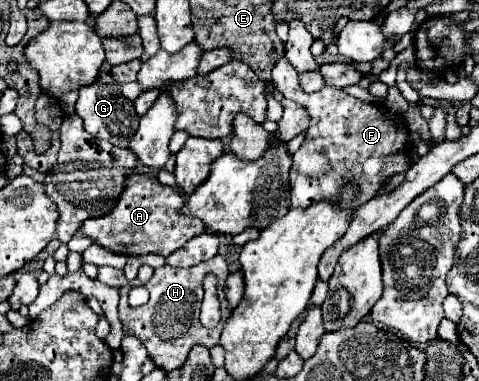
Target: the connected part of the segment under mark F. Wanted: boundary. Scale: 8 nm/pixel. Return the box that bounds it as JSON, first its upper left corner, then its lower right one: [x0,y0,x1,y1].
[272,59,410,211]

